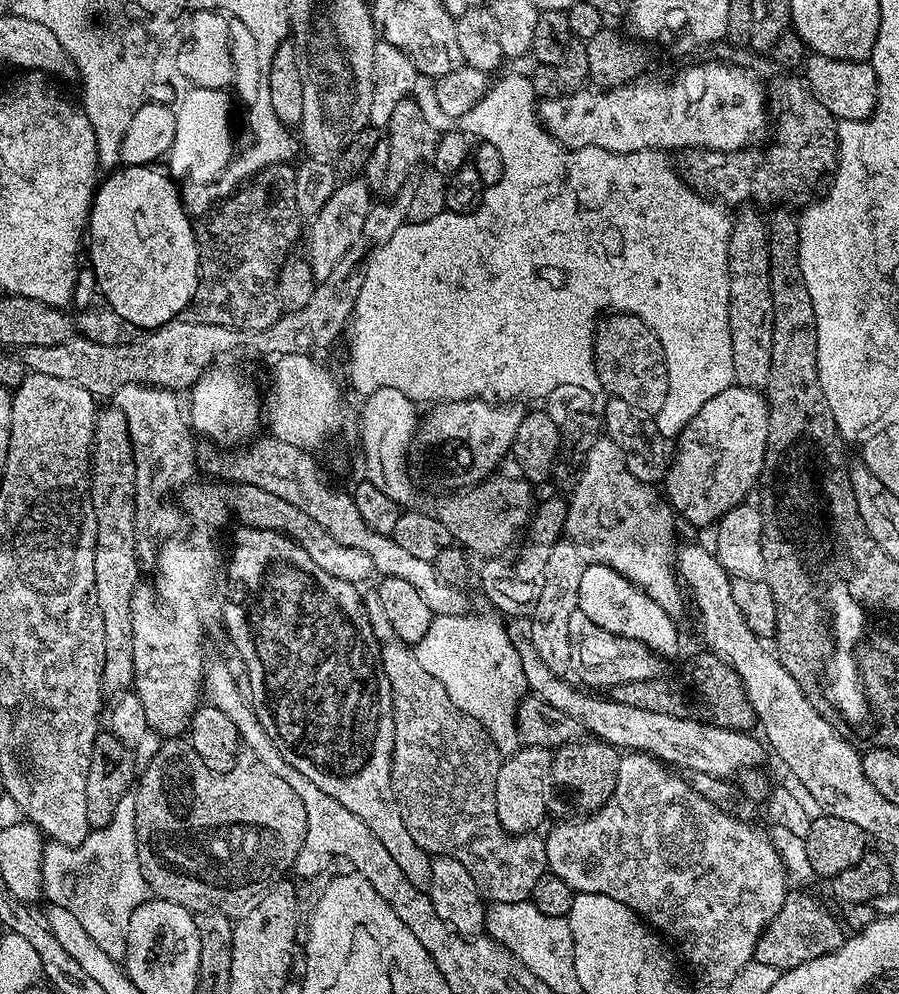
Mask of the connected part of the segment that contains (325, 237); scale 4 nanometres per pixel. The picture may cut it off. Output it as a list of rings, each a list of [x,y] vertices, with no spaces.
[[[363,178],[345,179],[337,183],[334,194],[330,196],[330,202],[326,202],[326,206],[322,206],[322,210],[318,210],[318,214],[311,217],[307,225],[307,234],[312,243],[312,253],[308,261],[310,270],[318,282],[330,278],[330,270],[334,270],[334,266],[342,262],[345,254],[353,251],[361,243],[362,222],[366,222],[366,214],[370,214],[374,203],[371,191],[373,192],[373,189]]]

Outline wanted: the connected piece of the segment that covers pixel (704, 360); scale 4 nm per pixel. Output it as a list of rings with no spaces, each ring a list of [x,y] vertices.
[[[512,72],[491,88],[492,85],[469,112],[458,117],[458,128],[477,141],[498,146],[498,154],[502,154],[504,167],[502,178],[498,183],[485,187],[484,197],[474,211],[460,216],[456,212],[445,210],[438,214],[438,218],[430,218],[430,222],[406,222],[398,230],[398,234],[390,238],[390,242],[375,249],[369,260],[367,257],[356,293],[356,309],[352,311],[350,335],[347,337],[348,380],[352,383],[353,390],[360,392],[359,394],[367,394],[379,388],[393,388],[402,390],[402,394],[417,402],[477,398],[493,402],[529,402],[528,400],[536,399],[539,401],[563,385],[577,385],[593,390],[598,384],[592,357],[596,325],[609,310],[613,313],[629,312],[646,322],[646,326],[650,326],[662,346],[668,371],[668,397],[662,410],[655,413],[654,419],[661,436],[679,437],[680,431],[687,426],[690,418],[694,418],[694,414],[698,414],[698,410],[702,410],[702,406],[706,406],[706,402],[710,402],[714,394],[722,394],[722,390],[733,387],[734,384],[734,358],[728,321],[728,239],[732,233],[733,217],[716,210],[717,205],[707,195],[689,186],[674,167],[673,161],[671,164],[664,157],[667,155],[663,151],[612,153],[600,148],[564,148],[548,133],[537,115],[538,97],[528,74]]]

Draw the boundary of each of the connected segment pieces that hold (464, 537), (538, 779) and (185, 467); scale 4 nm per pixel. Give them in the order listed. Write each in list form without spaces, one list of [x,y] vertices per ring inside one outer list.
[[[493,474],[484,481],[483,484],[474,484],[463,490],[457,491],[455,494],[444,494],[440,501],[434,507],[434,514],[438,518],[438,522],[442,522],[442,526],[446,526],[446,530],[450,530],[453,541],[459,547],[467,550],[469,553],[482,556],[481,558],[500,558],[503,552],[515,542],[521,539],[522,533],[527,529],[528,521],[534,511],[534,499],[532,500],[533,485],[529,484],[523,478],[515,478],[511,480],[508,476],[500,476],[501,474]]]
[[[521,746],[512,755],[505,755],[500,761],[498,782],[496,783],[496,813],[498,822],[507,832],[513,834],[528,834],[533,831],[532,824],[540,824],[544,820],[544,811],[549,811],[550,800],[546,793],[549,791],[548,775],[552,765],[553,749],[542,746]]]
[[[145,384],[122,386],[114,393],[114,406],[126,414],[126,426],[130,430],[130,442],[134,450],[134,466],[136,467],[136,527],[141,533],[157,538],[167,538],[181,531],[181,509],[172,505],[168,499],[172,492],[179,493],[185,486],[193,483],[192,475],[198,472],[196,454],[198,444],[192,441],[193,429],[186,419],[186,412],[180,409],[181,397],[169,388],[155,388]]]

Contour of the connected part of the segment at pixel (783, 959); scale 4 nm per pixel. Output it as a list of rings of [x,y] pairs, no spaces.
[[[789,891],[782,902],[782,910],[774,914],[774,918],[762,930],[762,934],[756,943],[756,955],[754,960],[758,963],[765,963],[766,966],[774,966],[781,970],[797,968],[799,964],[810,962],[819,956],[830,954],[844,945],[846,932],[840,929],[840,924],[815,900],[812,896],[807,896],[804,892]]]

